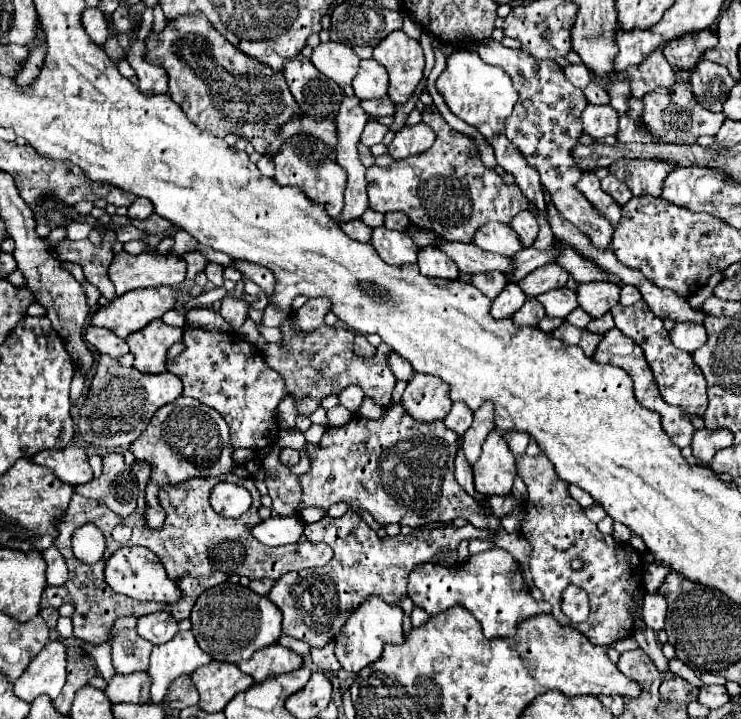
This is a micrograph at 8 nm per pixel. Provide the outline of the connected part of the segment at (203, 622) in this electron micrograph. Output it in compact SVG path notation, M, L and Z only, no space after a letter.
M220 583L204 591L192 609L190 621L198 645L214 661L228 661L234 665L238 665L240 661L248 661L254 651L274 645L282 635L280 609L276 609L276 605L272 605L268 597L260 597L240 583Z

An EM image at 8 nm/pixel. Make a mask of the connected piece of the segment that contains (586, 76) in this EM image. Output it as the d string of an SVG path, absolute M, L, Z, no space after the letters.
M568 65L564 67L564 75L572 85L580 89L584 89L590 83L590 71L584 69L584 65Z

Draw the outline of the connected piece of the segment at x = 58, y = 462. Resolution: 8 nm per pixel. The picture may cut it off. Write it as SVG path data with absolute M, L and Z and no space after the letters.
M68 445L68 447L58 449L58 451L54 449L54 451L34 453L32 463L52 469L52 473L60 481L64 481L72 487L84 485L92 479L92 469L88 465L86 453L84 453L84 449L80 449L76 445Z

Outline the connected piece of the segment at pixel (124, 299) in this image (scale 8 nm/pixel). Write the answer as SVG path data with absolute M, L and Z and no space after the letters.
M172 287L134 289L110 301L108 307L100 307L92 317L92 323L96 327L112 329L118 337L126 339L130 333L144 329L152 319L174 309L174 305L176 293Z

